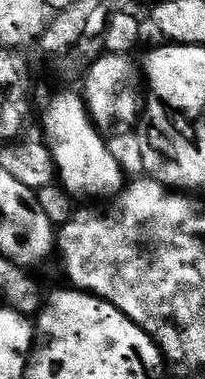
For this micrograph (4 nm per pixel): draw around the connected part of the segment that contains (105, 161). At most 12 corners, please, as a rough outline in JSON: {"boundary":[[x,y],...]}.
{"boundary":[[77,90],[51,97],[44,142],[71,196],[106,201],[123,190]]}

